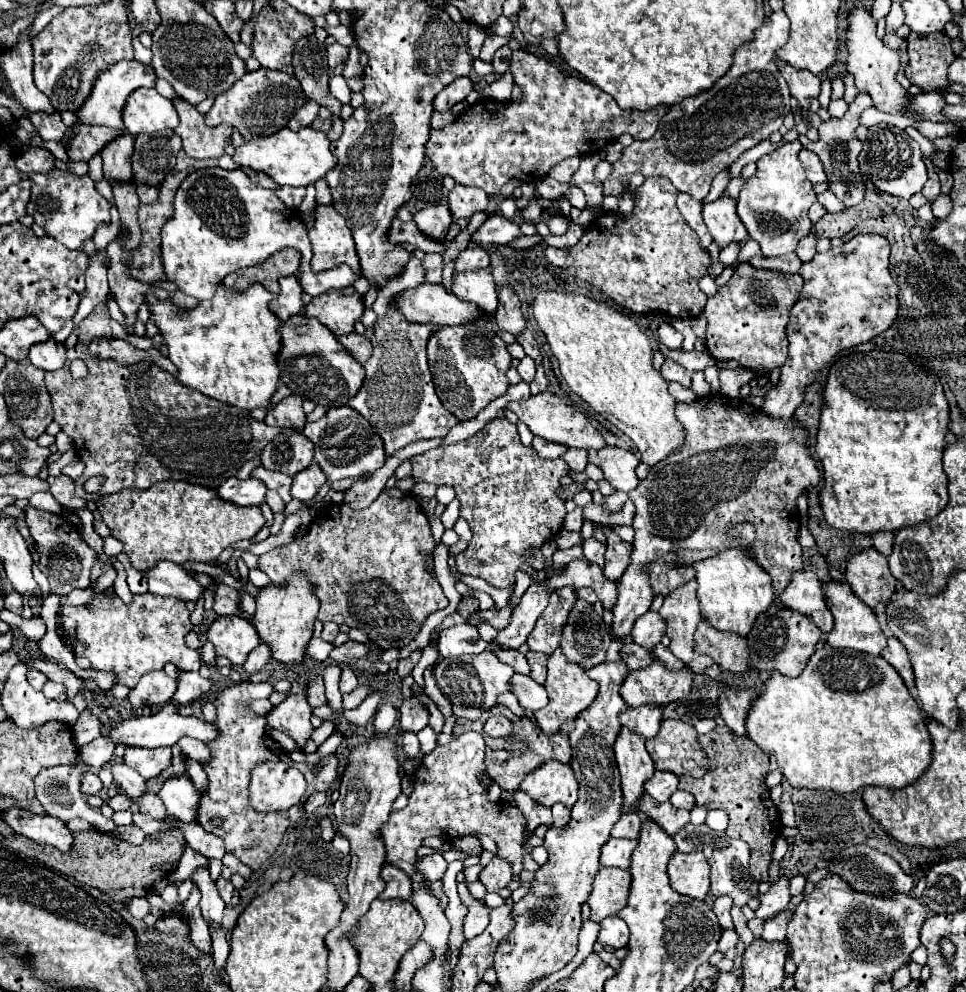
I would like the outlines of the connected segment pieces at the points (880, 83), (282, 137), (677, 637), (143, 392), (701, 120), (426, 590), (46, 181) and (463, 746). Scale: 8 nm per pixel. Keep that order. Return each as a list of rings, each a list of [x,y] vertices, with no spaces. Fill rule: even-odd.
[[[861,3],[847,15],[847,71],[855,75],[855,85],[859,91],[871,95],[873,105],[883,113],[903,113],[909,93],[895,81],[895,73],[899,69],[899,55],[889,49],[877,37],[877,21],[871,11]]]
[[[285,127],[267,137],[243,139],[243,143],[235,149],[233,161],[241,167],[255,169],[257,173],[267,173],[279,185],[293,187],[305,187],[309,183],[315,183],[319,177],[325,177],[329,169],[335,167],[335,155],[329,151],[327,135],[311,127],[301,127],[299,131],[291,131],[289,127]]]
[[[695,581],[675,589],[669,597],[665,597],[663,607],[659,609],[667,629],[665,635],[669,637],[669,651],[679,657],[693,673],[703,675],[707,667],[713,665],[711,657],[695,653],[693,633],[699,623],[699,601],[695,595]]]
[[[97,307],[87,319],[79,323],[79,345],[75,347],[75,359],[83,359],[89,367],[85,379],[73,379],[70,373],[70,363],[66,361],[59,371],[45,373],[45,385],[51,393],[55,421],[61,429],[73,439],[75,451],[85,463],[85,471],[79,479],[75,479],[75,491],[85,501],[97,501],[103,495],[111,495],[123,487],[147,489],[157,481],[189,481],[195,485],[203,485],[209,489],[217,489],[223,481],[233,477],[247,461],[261,453],[261,449],[273,441],[275,435],[283,433],[279,427],[269,427],[263,421],[251,417],[249,411],[239,407],[221,403],[217,399],[205,397],[203,393],[181,385],[175,377],[163,371],[159,365],[151,361],[141,361],[129,367],[115,365],[115,361],[97,361],[85,355],[83,335],[89,339],[95,335],[109,337],[109,313],[107,307]],[[93,475],[105,475],[107,481],[99,493],[89,495],[83,491],[83,483]]]
[[[773,11],[765,19],[765,23],[753,33],[753,39],[745,41],[735,51],[731,69],[721,79],[717,79],[717,83],[711,89],[707,89],[695,97],[687,97],[681,103],[675,103],[663,115],[663,119],[659,121],[659,129],[655,131],[655,135],[651,139],[633,141],[629,147],[623,147],[621,159],[617,163],[613,163],[613,175],[603,181],[603,193],[619,197],[619,193],[623,191],[619,177],[639,171],[639,173],[643,173],[643,177],[651,177],[651,175],[667,177],[681,193],[687,193],[699,201],[705,199],[709,193],[709,187],[711,187],[711,179],[721,169],[729,167],[741,153],[745,153],[747,149],[765,141],[773,131],[779,131],[785,115],[791,111],[789,87],[783,81],[783,77],[775,65],[775,49],[785,45],[787,37],[789,37],[787,15],[783,11]]]
[[[396,487],[385,488],[367,509],[353,509],[347,503],[323,505],[309,525],[307,535],[261,555],[259,569],[273,583],[285,581],[291,571],[309,573],[315,585],[315,593],[321,599],[317,619],[321,623],[333,621],[357,627],[369,635],[371,645],[385,651],[391,647],[409,645],[411,639],[419,633],[425,617],[437,609],[445,609],[449,603],[437,579],[425,571],[425,557],[433,553],[433,547],[435,541],[431,535],[431,525],[413,494]]]
[[[53,169],[45,175],[19,175],[19,177],[31,177],[33,189],[31,189],[31,201],[27,205],[27,213],[35,219],[37,225],[41,225],[47,235],[55,237],[59,243],[67,245],[67,249],[81,249],[83,241],[93,237],[95,229],[101,223],[109,223],[109,209],[105,197],[101,197],[95,191],[95,183],[89,175],[73,175],[69,171]]]
[[[439,733],[435,749],[423,757],[423,761],[417,767],[413,777],[415,777],[415,785],[413,785],[413,793],[409,795],[409,805],[401,811],[393,811],[383,829],[383,841],[385,841],[389,863],[393,863],[395,867],[399,867],[411,876],[415,869],[417,849],[423,845],[423,839],[439,837],[439,839],[449,841],[449,839],[459,839],[459,837],[467,837],[467,835],[487,835],[497,843],[499,855],[503,859],[511,861],[513,873],[519,875],[523,871],[522,844],[525,817],[513,805],[507,805],[503,801],[497,801],[497,803],[489,801],[489,789],[483,787],[483,783],[481,783],[483,777],[489,777],[487,769],[485,769],[485,743],[483,743],[481,733],[465,733],[459,737]]]

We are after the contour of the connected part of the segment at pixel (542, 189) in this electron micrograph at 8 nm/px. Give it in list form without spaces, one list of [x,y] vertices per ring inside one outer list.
[[[545,177],[543,181],[539,181],[537,183],[537,191],[539,191],[539,195],[541,197],[545,197],[545,199],[557,199],[563,191],[567,191],[567,189],[571,189],[571,183],[559,183],[559,181],[555,181],[555,179],[551,179],[551,177]]]

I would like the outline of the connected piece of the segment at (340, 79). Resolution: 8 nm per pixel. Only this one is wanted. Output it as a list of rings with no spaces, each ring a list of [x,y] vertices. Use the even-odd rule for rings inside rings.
[[[333,75],[329,79],[329,89],[331,89],[331,95],[337,97],[341,103],[349,103],[351,99],[351,89],[349,85],[345,83],[345,77],[343,75]]]

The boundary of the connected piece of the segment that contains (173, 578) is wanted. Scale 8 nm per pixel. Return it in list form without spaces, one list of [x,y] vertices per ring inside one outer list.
[[[157,561],[155,567],[145,571],[145,577],[147,577],[151,595],[197,601],[203,591],[203,587],[193,577],[187,577],[183,567],[171,561]]]

